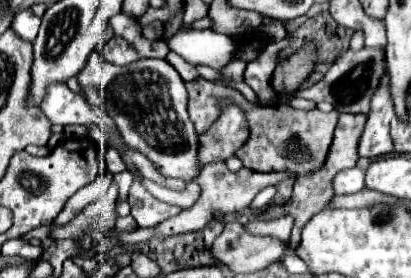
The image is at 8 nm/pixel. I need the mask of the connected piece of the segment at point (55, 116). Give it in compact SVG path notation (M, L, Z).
M56 84L48 88L46 100L42 102L42 112L52 124L98 124L100 120L92 114L86 100L78 94L74 94L66 84Z

